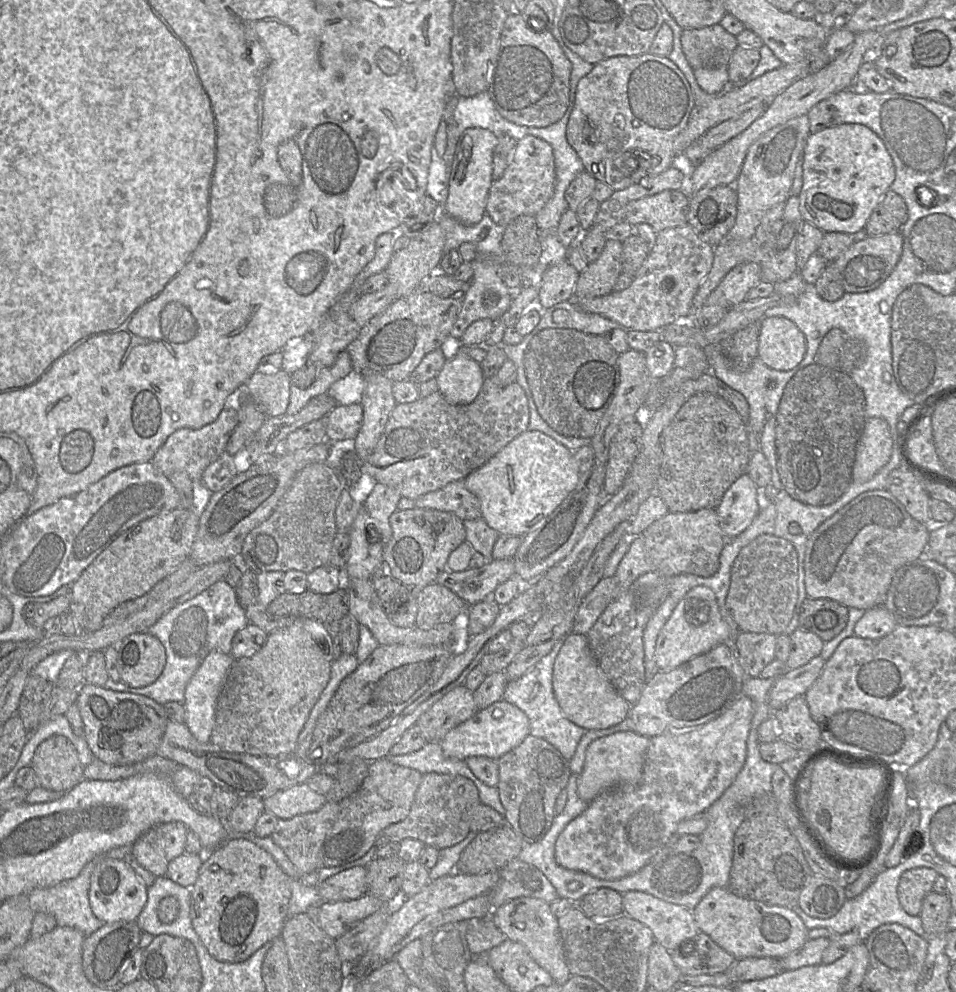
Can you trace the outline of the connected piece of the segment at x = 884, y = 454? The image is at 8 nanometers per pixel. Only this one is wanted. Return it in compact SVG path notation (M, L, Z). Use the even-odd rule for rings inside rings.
M879 417L867 418L856 448L852 483L869 481L892 454L892 436L888 423Z

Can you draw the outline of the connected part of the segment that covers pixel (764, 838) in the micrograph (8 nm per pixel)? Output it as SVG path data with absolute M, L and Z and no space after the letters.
M773 815L747 816L734 836L733 860L728 889L736 896L794 908L801 891L812 876L811 868L797 838Z

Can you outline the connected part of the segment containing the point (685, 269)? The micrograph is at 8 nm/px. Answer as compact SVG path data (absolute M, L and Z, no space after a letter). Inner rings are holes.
M688 224L664 229L657 233L652 250L628 288L574 301L580 310L614 321L625 330L659 331L669 324L686 321L692 299L711 269L714 247L702 241Z

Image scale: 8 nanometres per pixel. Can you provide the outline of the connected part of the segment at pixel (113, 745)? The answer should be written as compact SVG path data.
M85 682L79 687L76 704L84 723L85 740L95 758L110 765L123 766L156 755L169 721L164 705L144 695Z

